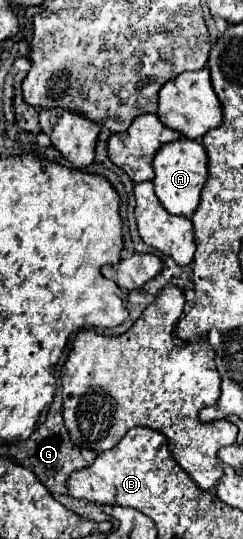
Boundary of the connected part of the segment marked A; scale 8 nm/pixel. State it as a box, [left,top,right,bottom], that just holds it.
[153,137,207,217]

